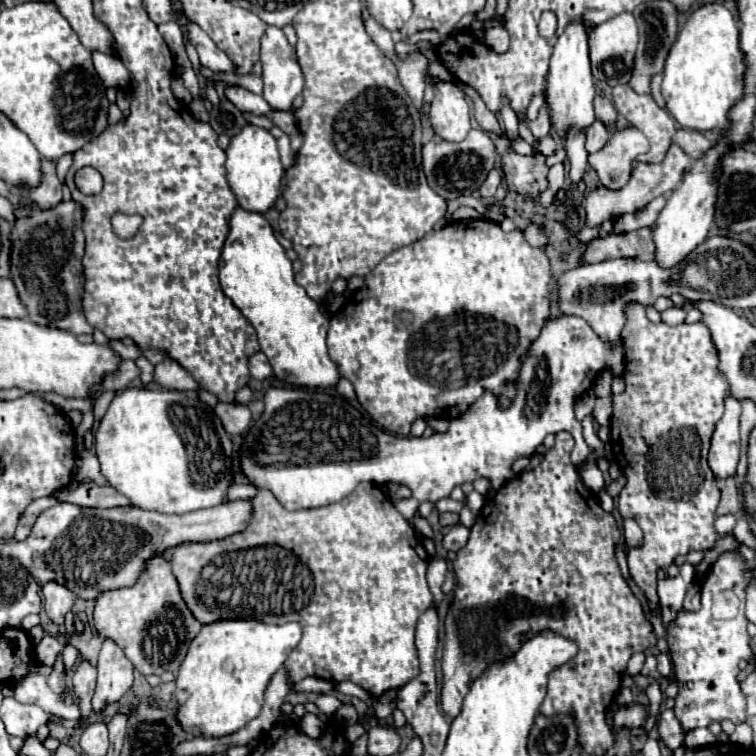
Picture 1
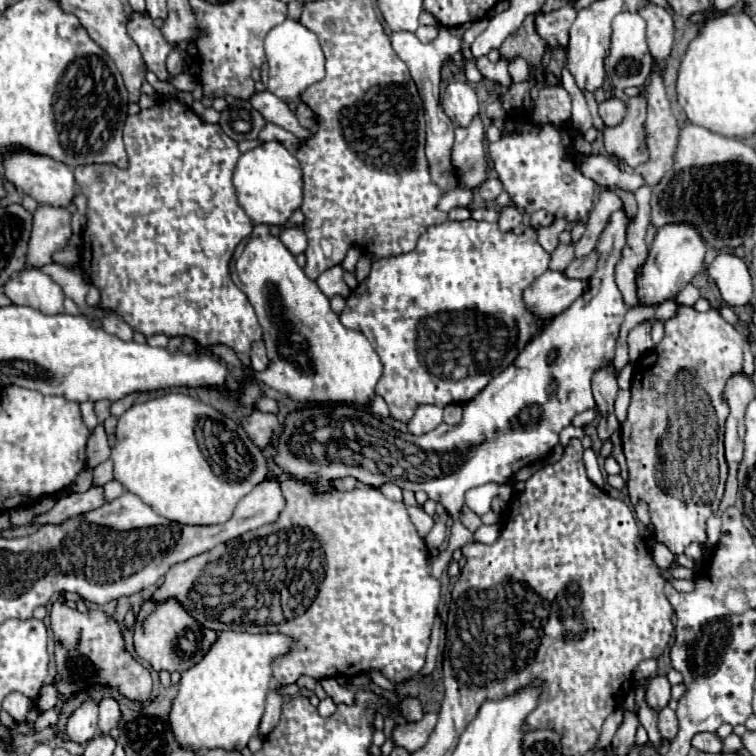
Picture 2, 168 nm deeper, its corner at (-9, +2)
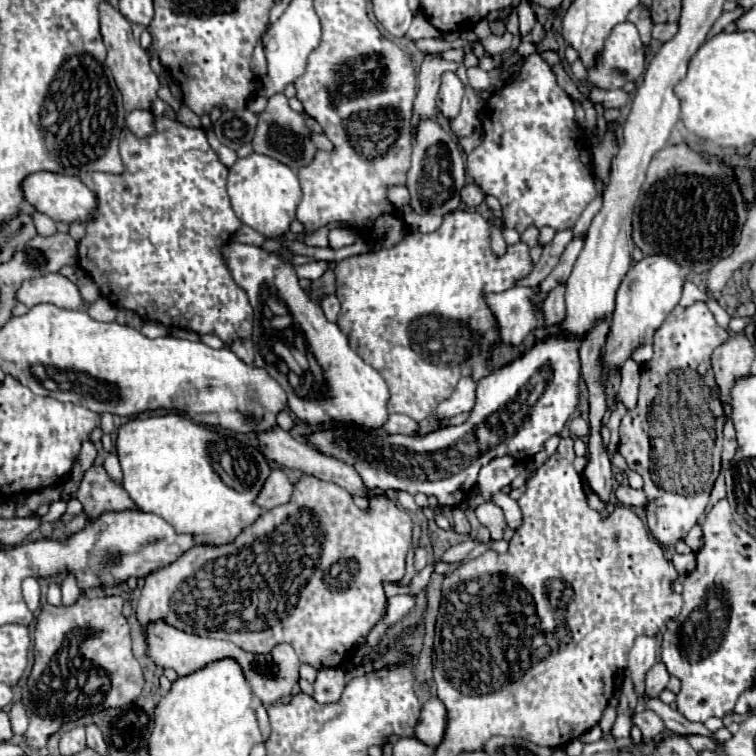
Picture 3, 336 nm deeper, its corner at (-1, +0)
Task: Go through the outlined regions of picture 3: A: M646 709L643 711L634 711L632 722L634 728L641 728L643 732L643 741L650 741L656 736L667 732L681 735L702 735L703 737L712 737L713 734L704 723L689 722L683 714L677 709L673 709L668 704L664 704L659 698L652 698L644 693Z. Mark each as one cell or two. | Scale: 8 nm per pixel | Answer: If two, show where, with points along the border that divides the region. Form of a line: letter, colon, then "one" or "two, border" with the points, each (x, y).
A: two, border (646, 709), (650, 709), (663, 722), (666, 731)

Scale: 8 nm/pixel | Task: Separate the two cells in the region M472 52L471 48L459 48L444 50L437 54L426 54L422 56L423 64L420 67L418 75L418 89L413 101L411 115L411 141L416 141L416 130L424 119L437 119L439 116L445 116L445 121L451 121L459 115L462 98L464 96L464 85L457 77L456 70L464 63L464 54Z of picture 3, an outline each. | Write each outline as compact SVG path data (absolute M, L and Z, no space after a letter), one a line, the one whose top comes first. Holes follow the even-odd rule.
M459 48L444 50L437 54L426 54L422 56L423 64L418 75L418 89L413 101L411 115L411 141L416 141L416 130L424 119L437 119L439 113L436 99L440 87L441 74L447 71L455 72L464 63L464 54L472 52L471 48Z
M447 71L441 74L440 87L436 99L439 116L445 116L445 121L451 121L459 115L464 85L456 72Z

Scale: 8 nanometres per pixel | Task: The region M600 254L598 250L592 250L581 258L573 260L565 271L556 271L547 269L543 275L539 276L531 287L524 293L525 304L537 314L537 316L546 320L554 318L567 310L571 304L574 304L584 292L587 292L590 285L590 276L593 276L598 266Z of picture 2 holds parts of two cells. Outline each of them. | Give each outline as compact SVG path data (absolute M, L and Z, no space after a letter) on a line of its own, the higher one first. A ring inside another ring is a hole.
M596 249L592 250L590 254L576 258L567 266L564 271L565 276L576 279L590 279L590 276L593 276L597 269L599 257L600 254Z
M547 269L524 293L525 304L546 320L554 318L587 292L590 279L565 276L564 271Z

